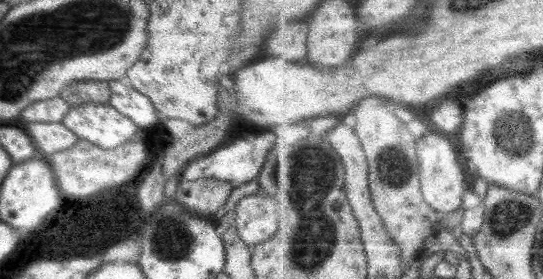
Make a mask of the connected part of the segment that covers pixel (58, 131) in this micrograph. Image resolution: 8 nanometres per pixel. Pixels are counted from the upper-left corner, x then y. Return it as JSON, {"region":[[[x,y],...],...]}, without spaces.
{"region":[[[23,122],[23,130],[31,139],[35,149],[43,150],[45,154],[53,154],[69,148],[79,139],[59,122]]]}

